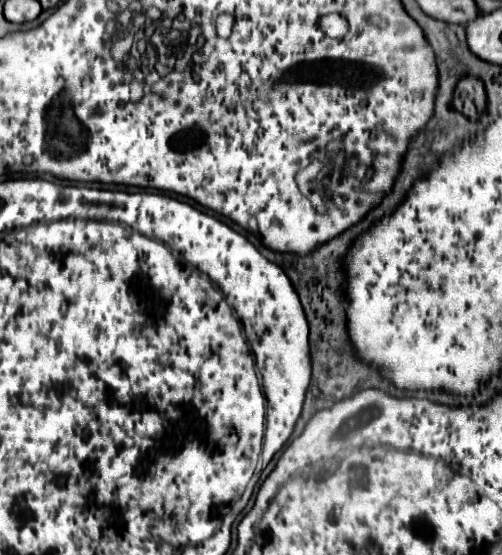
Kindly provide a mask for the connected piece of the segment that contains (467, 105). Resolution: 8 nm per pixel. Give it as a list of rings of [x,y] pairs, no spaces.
[[[472,74],[460,78],[454,90],[454,106],[468,118],[480,118],[486,108],[486,92],[482,80]]]

